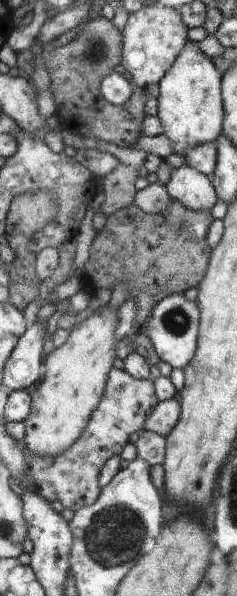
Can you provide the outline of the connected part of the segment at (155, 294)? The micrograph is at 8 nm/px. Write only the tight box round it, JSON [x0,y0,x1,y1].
[82,198,213,332]

